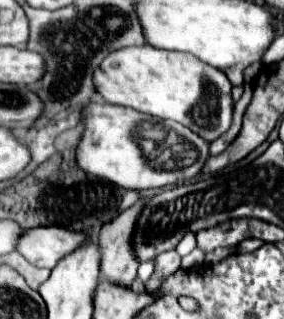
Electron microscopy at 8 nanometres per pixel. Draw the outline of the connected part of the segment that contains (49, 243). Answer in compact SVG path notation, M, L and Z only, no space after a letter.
M35 227L27 229L21 237L17 251L33 265L53 269L65 255L79 249L89 239L83 231L71 231L65 227Z

